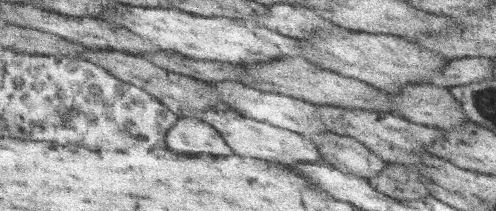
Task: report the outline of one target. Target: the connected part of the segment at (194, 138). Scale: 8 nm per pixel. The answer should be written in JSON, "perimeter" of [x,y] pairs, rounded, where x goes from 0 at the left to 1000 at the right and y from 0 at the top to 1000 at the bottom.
{"perimeter":[[[393,550],[365,555],[331,645],[349,711],[369,730],[472,730],[472,711],[427,588]]]}

